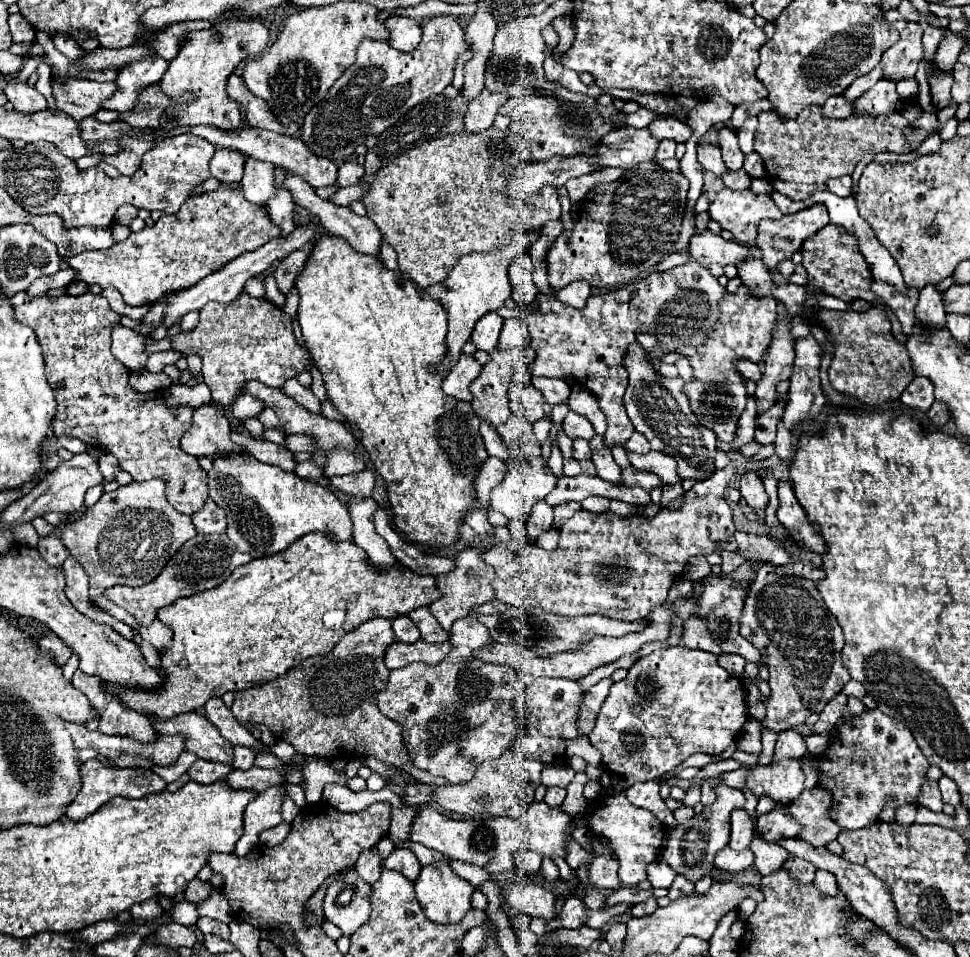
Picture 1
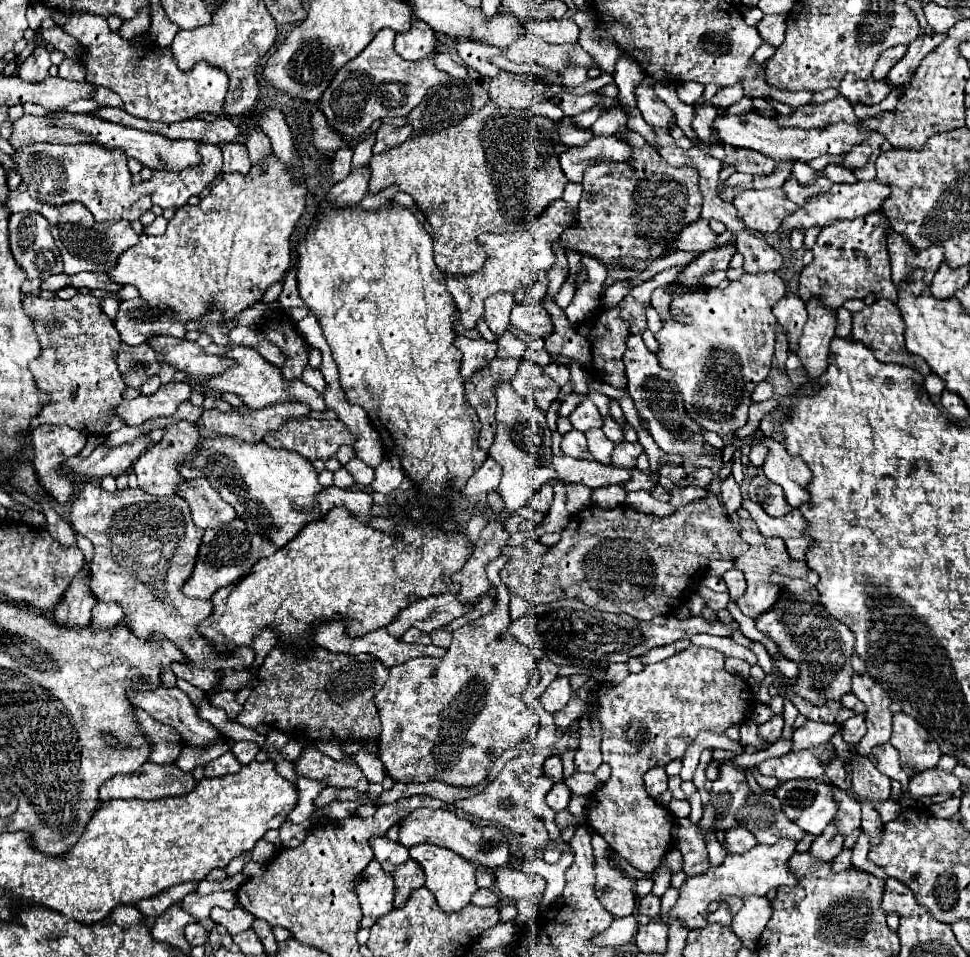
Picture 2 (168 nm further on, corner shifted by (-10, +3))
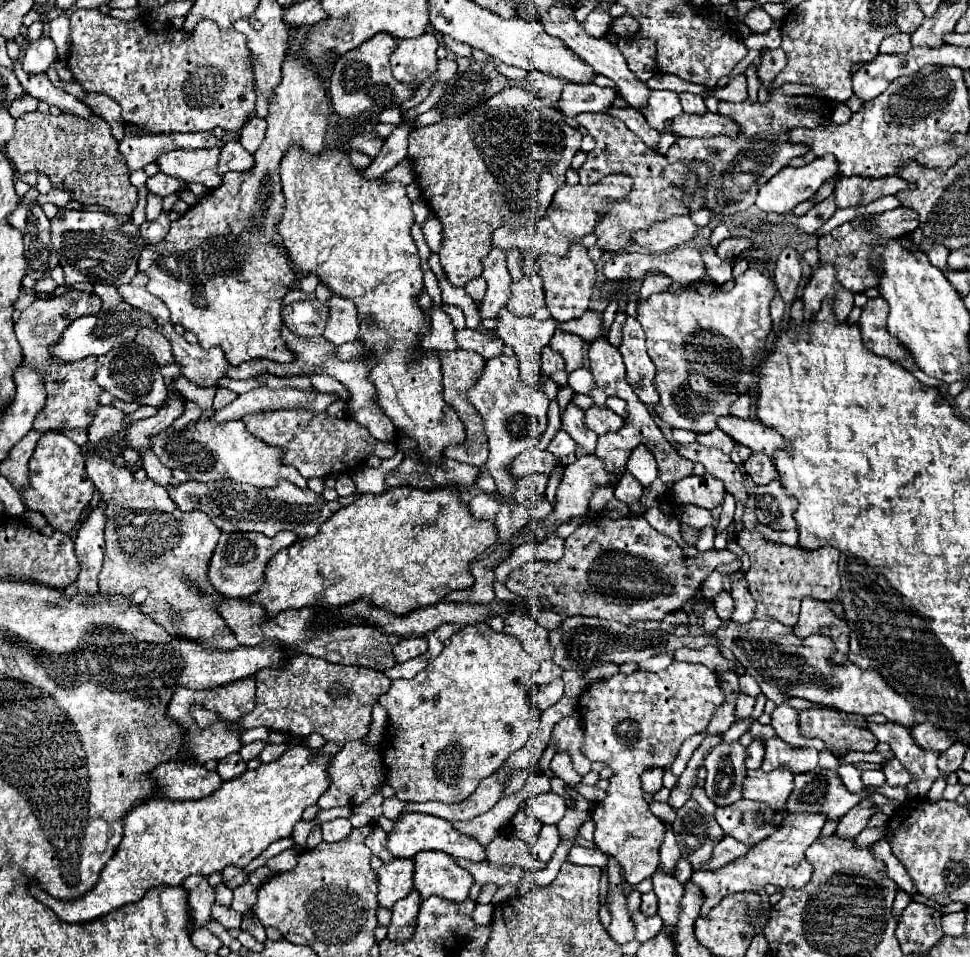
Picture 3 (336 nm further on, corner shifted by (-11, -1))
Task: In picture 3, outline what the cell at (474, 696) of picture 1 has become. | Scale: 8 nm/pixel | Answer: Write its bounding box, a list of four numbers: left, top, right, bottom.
[378,624,540,804]

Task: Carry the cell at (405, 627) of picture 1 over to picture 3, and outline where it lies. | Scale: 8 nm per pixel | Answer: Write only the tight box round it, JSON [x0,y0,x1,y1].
[392,638,426,662]

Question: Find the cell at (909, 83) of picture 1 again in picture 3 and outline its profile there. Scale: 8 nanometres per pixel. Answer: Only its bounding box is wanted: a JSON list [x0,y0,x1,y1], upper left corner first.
[832,104,852,124]

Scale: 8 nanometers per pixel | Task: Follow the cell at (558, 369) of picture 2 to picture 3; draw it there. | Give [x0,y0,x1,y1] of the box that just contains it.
[542,346,564,376]

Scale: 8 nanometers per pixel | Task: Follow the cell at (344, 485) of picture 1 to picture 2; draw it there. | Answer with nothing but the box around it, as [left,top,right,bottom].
[335,468,355,488]

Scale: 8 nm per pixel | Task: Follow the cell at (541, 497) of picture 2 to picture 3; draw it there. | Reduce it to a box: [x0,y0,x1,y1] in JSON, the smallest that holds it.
[516,474,548,502]

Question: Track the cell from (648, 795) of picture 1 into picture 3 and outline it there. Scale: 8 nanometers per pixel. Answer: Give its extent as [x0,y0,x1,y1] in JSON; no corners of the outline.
[642,768,662,794]

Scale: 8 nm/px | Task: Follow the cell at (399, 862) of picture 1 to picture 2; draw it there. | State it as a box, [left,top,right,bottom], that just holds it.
[393,858,425,906]

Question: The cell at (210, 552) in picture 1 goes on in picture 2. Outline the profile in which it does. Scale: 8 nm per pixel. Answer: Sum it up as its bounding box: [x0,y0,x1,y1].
[183,520,277,600]

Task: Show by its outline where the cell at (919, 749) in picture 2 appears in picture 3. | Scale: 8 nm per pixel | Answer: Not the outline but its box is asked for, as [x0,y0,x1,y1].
[910,722,954,754]

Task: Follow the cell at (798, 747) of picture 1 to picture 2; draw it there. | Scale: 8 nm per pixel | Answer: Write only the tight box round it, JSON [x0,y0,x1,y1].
[793,722,837,750]

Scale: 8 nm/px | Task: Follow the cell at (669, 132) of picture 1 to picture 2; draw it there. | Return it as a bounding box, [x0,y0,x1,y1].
[635,76,675,128]

